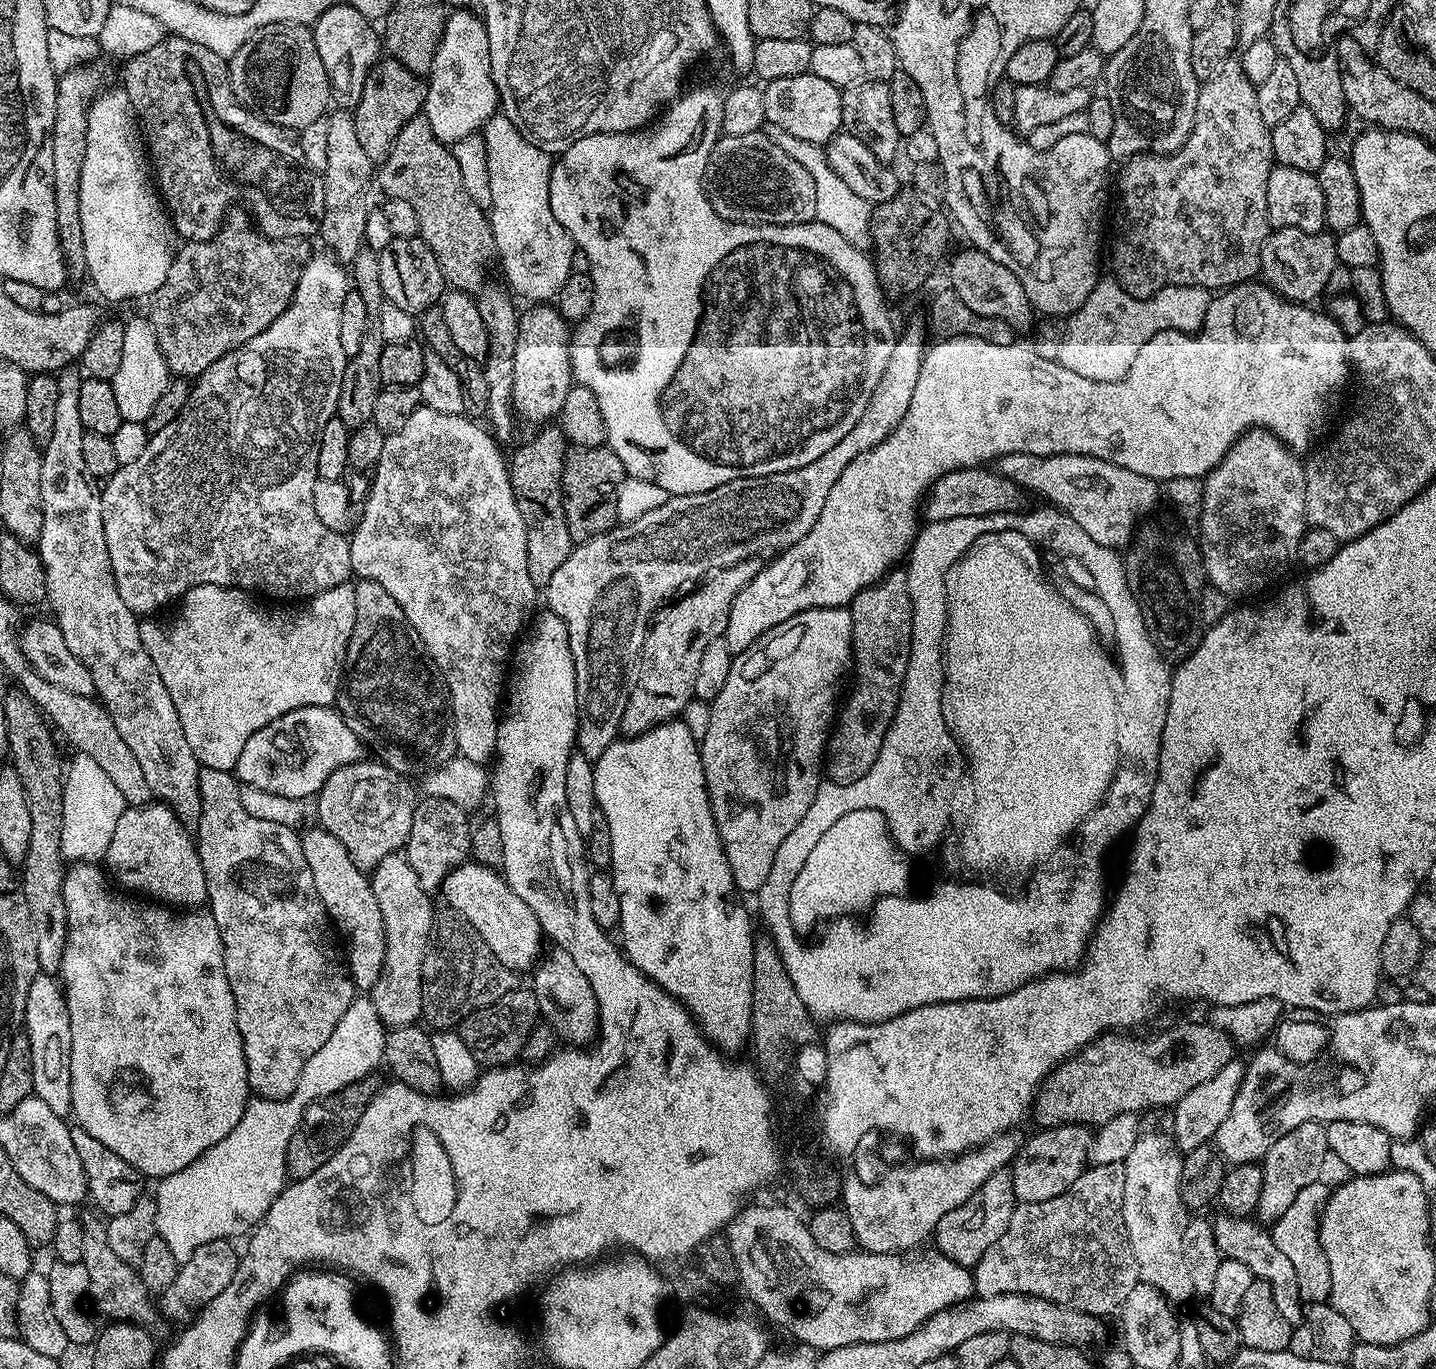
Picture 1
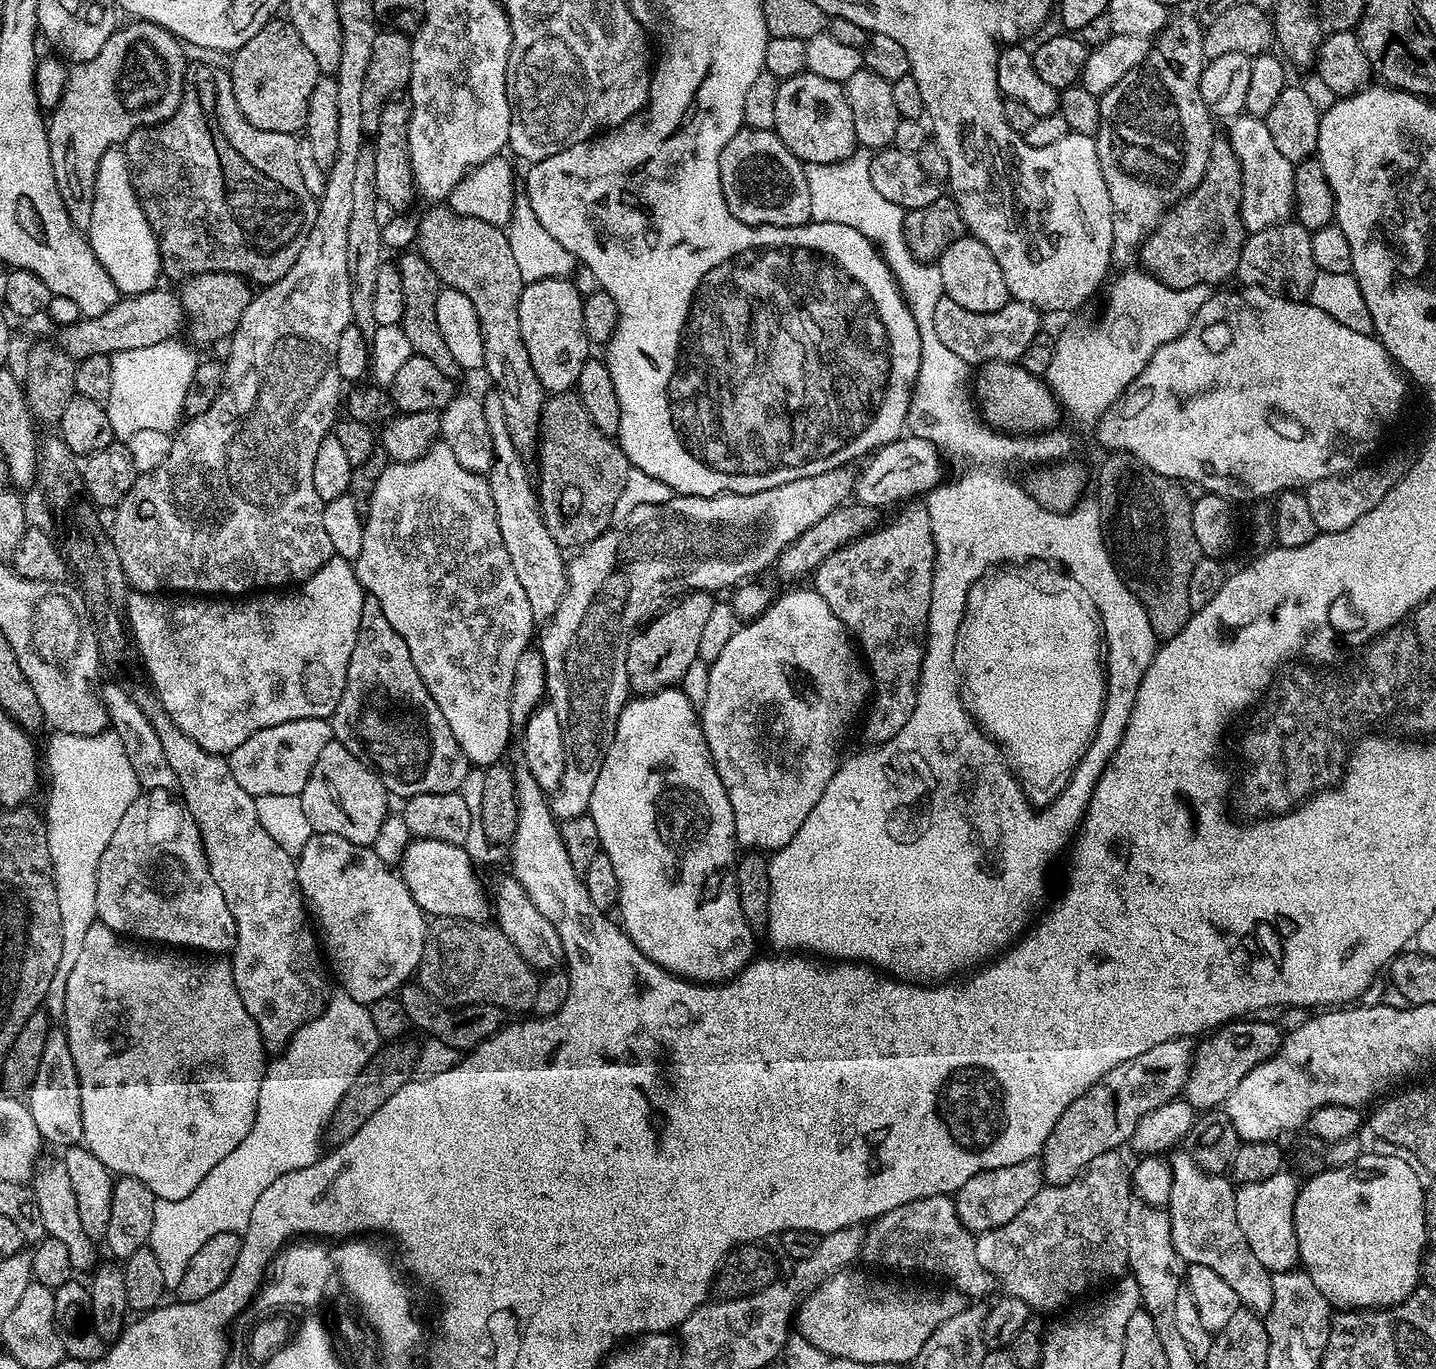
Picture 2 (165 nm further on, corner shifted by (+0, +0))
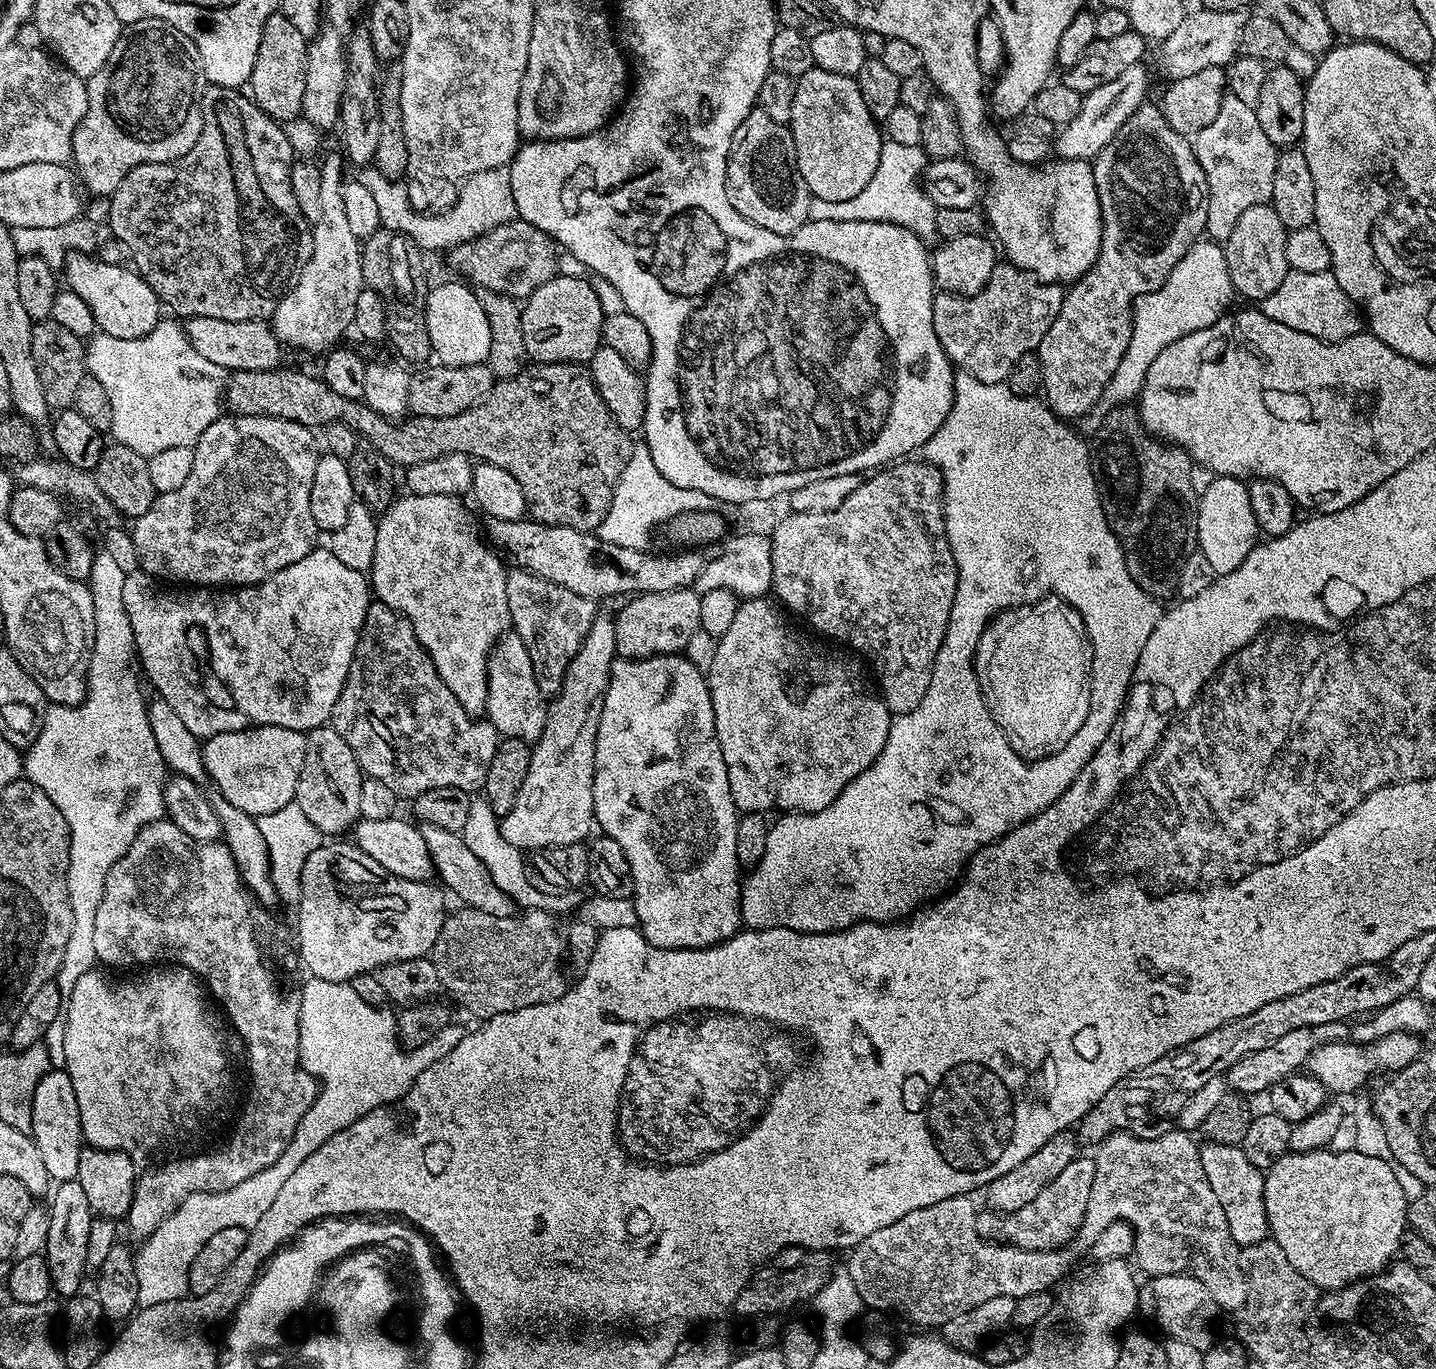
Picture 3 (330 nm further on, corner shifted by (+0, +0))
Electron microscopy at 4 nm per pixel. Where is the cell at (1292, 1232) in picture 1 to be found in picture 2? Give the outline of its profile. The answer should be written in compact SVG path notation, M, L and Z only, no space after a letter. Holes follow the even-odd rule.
M1282 1170L1257 1184L1241 1184L1235 1189L1238 1226L1258 1262L1266 1271L1290 1272L1299 1265L1298 1240L1294 1234L1294 1202L1301 1181Z

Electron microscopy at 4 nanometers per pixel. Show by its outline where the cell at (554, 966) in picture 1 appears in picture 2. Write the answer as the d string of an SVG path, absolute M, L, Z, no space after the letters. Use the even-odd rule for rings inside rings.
M505 874L493 882L492 890L490 889L490 908L494 913L495 927L499 928L502 934L506 934L506 938L510 938L518 954L522 954L524 961L537 973L549 973L565 963L564 947L558 930L554 930L550 918L546 918L546 914L541 914L538 906L530 902L526 890L522 890L515 876Z

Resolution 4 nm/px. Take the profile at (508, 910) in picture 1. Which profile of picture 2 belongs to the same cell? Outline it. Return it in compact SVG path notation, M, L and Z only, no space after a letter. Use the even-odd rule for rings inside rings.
M413 839L404 852L399 875L409 888L414 902L429 917L449 916L463 920L487 921L490 916L490 902L487 893L482 892L476 878L473 857L464 846L437 840Z

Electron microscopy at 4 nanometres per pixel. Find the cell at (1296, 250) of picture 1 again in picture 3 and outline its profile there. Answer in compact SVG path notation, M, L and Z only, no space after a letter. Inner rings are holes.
M1271 203L1252 206L1240 216L1233 226L1228 240L1223 241L1222 247L1229 266L1230 278L1235 291L1244 295L1248 302L1262 302L1288 276L1290 271L1286 256L1286 242L1289 229L1285 228L1282 218L1272 209Z

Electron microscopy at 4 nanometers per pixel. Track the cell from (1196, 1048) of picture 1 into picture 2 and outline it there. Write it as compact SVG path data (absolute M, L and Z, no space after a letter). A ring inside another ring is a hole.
M1241 1018L1207 1037L1204 1045L1194 1052L1192 1069L1188 1071L1188 1081L1184 1083L1183 1099L1193 1108L1216 1108L1227 1101L1229 1094L1259 1064L1269 1060L1280 1049L1282 1031L1276 1024L1267 1024L1264 1018Z

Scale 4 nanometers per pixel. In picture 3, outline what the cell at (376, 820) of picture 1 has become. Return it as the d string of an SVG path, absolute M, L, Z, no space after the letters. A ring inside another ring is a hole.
M331 726L313 728L307 733L307 738L306 762L302 762L302 774L298 774L295 801L321 834L328 838L336 838L341 835L339 832L344 832L347 828L348 831L355 829L361 819L362 786L366 777L360 771L360 763L354 758L354 750L346 746L346 738L342 738L342 734L338 734L335 728Z

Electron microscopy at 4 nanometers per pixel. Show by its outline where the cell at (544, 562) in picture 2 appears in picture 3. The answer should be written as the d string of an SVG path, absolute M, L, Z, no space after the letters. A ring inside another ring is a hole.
M516 566L508 572L506 598L510 602L510 616L515 635L522 638L534 666L536 681L545 697L555 697L564 681L564 671L574 654L582 646L588 632L590 615L589 601L569 589L549 583Z

